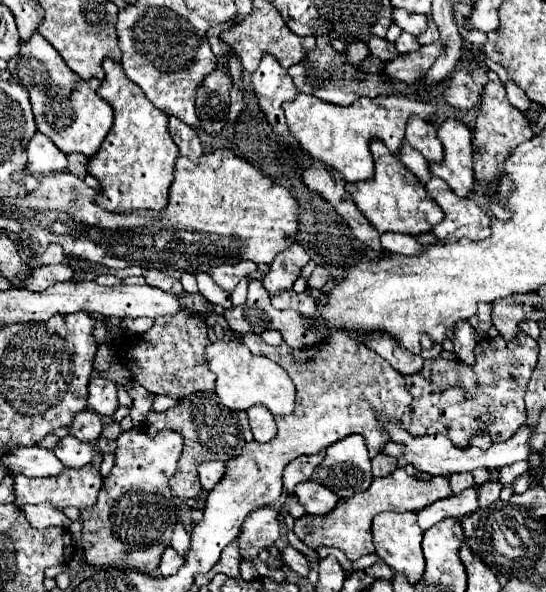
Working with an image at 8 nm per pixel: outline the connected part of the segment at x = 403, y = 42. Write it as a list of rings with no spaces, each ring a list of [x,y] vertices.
[[[402,32],[400,38],[396,40],[396,50],[398,50],[400,54],[408,54],[408,52],[414,52],[414,50],[418,50],[418,48],[420,48],[420,44],[416,42],[416,38],[414,38],[412,34]]]

